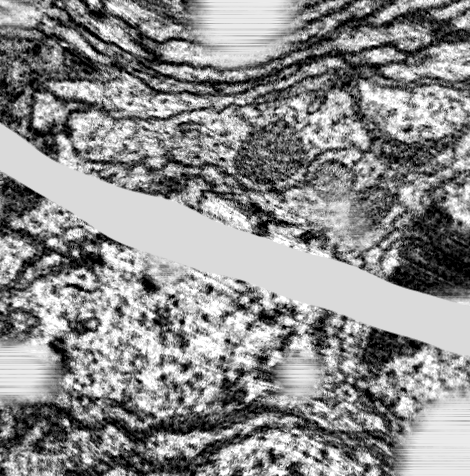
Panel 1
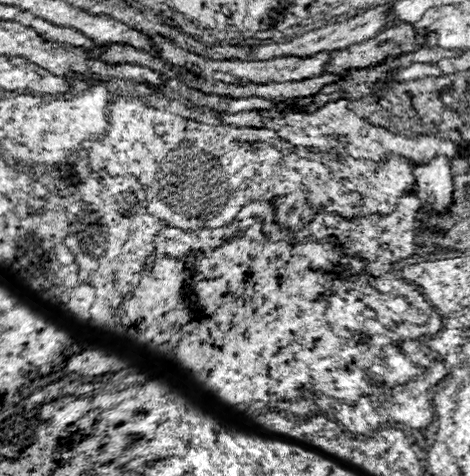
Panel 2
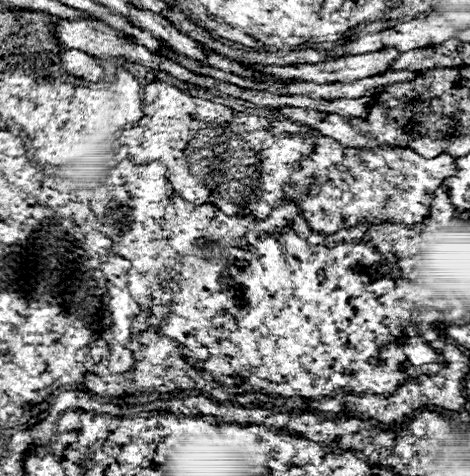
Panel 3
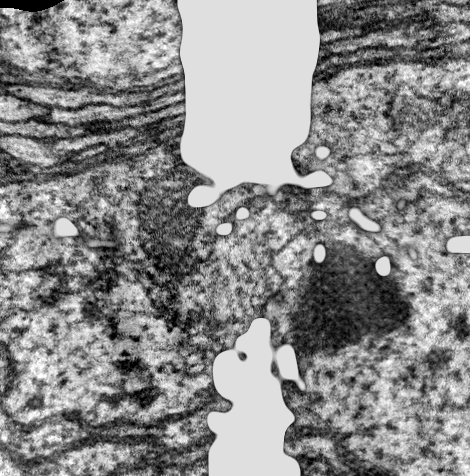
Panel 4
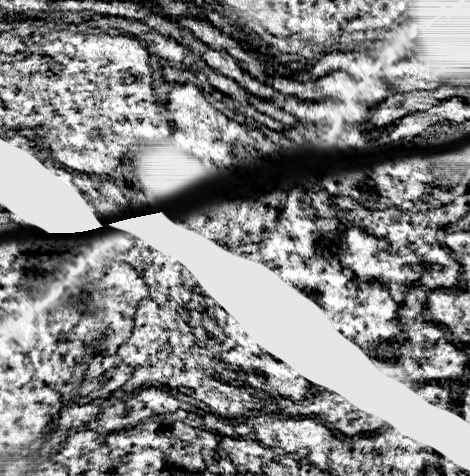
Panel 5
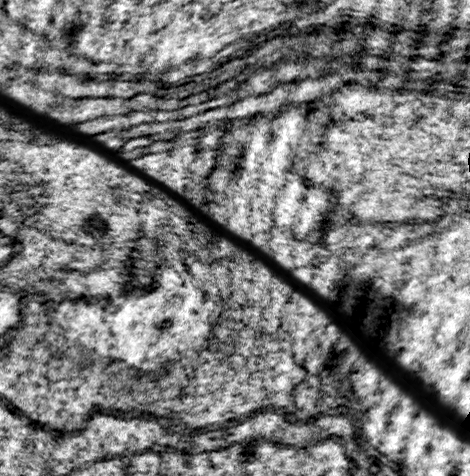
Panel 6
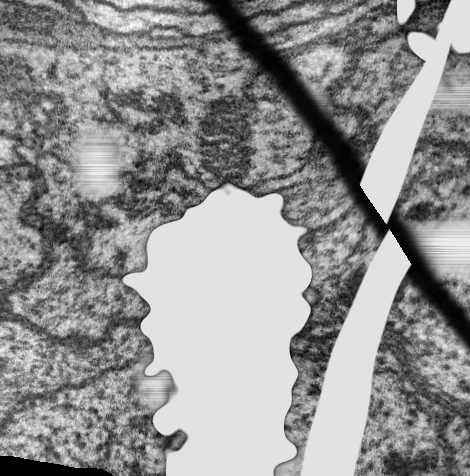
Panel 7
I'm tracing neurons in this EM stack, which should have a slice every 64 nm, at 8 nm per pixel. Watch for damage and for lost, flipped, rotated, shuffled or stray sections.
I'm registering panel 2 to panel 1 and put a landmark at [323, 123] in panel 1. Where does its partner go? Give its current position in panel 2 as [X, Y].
[143, 143]

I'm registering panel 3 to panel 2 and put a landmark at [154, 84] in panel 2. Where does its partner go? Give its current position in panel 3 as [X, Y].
[186, 77]

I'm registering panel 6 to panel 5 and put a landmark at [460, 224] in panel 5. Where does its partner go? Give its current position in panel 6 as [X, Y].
[1, 236]

